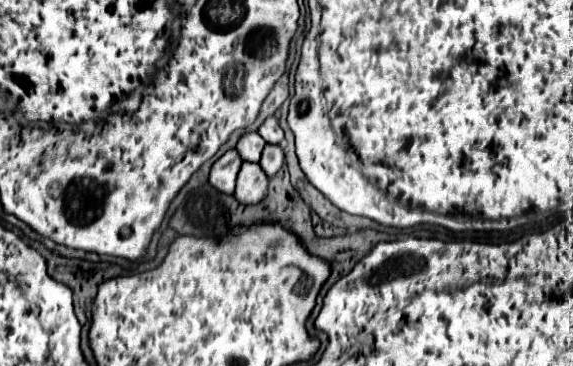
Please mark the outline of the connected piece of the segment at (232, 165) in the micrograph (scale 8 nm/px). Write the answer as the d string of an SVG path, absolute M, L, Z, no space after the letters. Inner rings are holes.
M235 149L225 151L225 153L211 165L209 183L211 183L215 189L219 189L221 193L231 195L233 189L235 189L235 177L237 177L237 173L239 173L239 165L241 165L239 153L237 153Z

